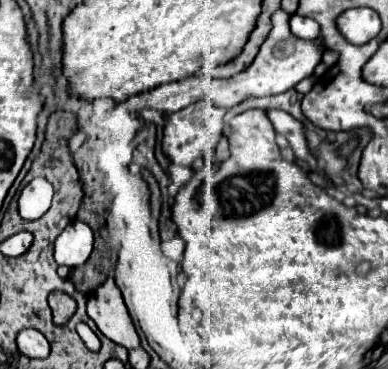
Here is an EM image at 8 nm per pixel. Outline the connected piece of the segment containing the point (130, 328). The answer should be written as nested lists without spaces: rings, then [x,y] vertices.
[[[108,278],[88,300],[88,316],[96,322],[98,330],[114,340],[116,344],[134,350],[136,348],[136,328],[132,318],[122,314],[122,294],[114,282]]]

